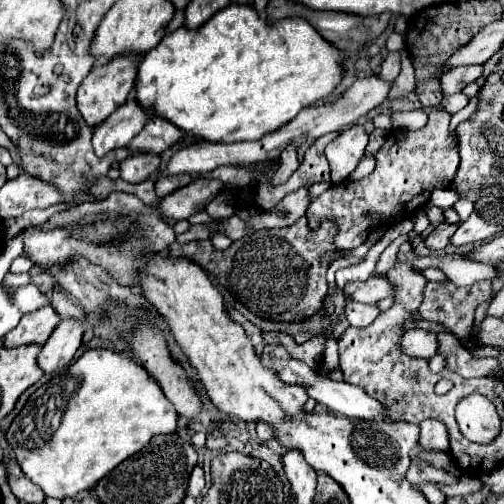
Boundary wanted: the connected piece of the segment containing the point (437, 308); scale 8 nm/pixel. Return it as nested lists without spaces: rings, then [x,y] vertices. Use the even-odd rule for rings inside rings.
[[[428,281],[424,287],[424,299],[420,305],[420,317],[432,323],[446,327],[454,337],[466,341],[470,337],[470,329],[474,323],[474,311],[480,303],[490,299],[492,285],[490,281],[480,281],[470,287],[456,287],[452,281]]]

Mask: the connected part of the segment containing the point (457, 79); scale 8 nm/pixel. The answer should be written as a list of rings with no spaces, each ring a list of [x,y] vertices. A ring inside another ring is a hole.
[[[468,65],[468,67],[454,67],[452,71],[444,73],[440,79],[442,91],[446,95],[462,91],[468,83],[476,81],[484,73],[484,65]]]

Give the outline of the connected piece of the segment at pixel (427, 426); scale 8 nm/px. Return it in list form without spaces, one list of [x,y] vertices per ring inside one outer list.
[[[424,419],[424,423],[420,423],[418,441],[426,449],[446,451],[448,449],[448,429],[444,427],[444,423],[438,423],[436,419]]]

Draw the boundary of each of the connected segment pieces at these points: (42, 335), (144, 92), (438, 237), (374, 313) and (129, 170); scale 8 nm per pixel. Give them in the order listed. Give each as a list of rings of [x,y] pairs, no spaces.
[[[52,305],[40,307],[34,313],[28,313],[20,319],[18,327],[12,329],[4,337],[6,347],[20,347],[28,343],[46,343],[46,339],[52,335],[56,325],[60,323],[60,315],[54,311]]]
[[[232,3],[226,9],[218,11],[212,19],[208,19],[204,25],[200,25],[196,31],[188,29],[188,27],[180,27],[172,33],[168,33],[158,47],[154,47],[152,51],[148,51],[138,67],[138,79],[136,79],[136,99],[144,105],[144,107],[154,107],[154,113],[176,123],[176,127],[180,127],[182,131],[200,137],[200,139],[208,139],[208,141],[224,141],[224,143],[232,143],[232,141],[252,141],[252,139],[260,139],[262,135],[276,131],[278,127],[286,125],[288,121],[292,121],[300,109],[314,105],[316,101],[328,97],[340,83],[344,77],[346,69],[340,67],[340,51],[336,51],[336,47],[332,47],[332,43],[328,43],[306,19],[284,19],[284,23],[276,23],[276,27],[268,27],[268,21],[258,17],[258,11],[252,5],[246,3]]]
[[[438,225],[438,227],[432,231],[432,235],[426,237],[426,245],[428,245],[430,249],[436,249],[436,251],[444,249],[444,247],[450,243],[450,235],[456,231],[456,227],[458,227],[458,225]]]
[[[356,301],[344,303],[344,317],[348,319],[348,323],[352,327],[368,327],[378,315],[380,315],[380,311],[374,305],[356,303]]]
[[[134,153],[134,155],[126,157],[124,161],[120,161],[120,177],[128,183],[142,183],[158,167],[160,167],[160,157],[158,155]]]

